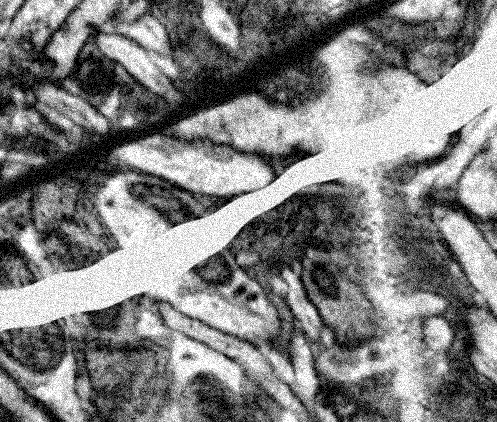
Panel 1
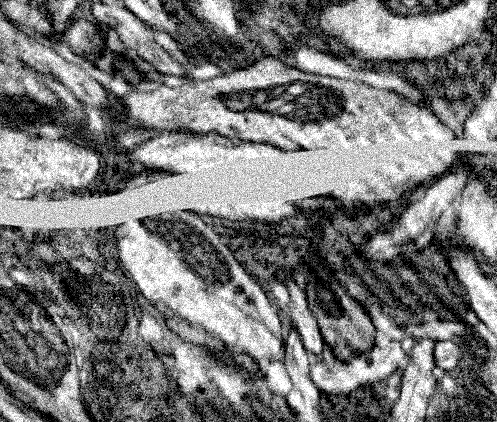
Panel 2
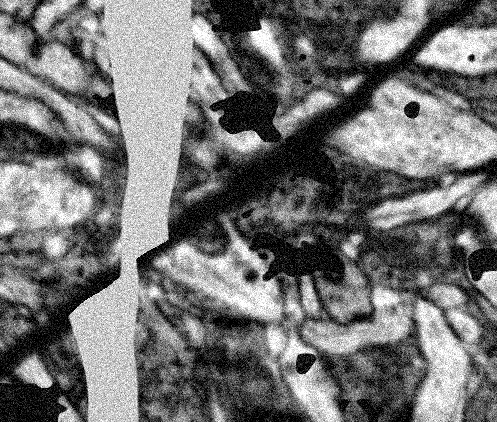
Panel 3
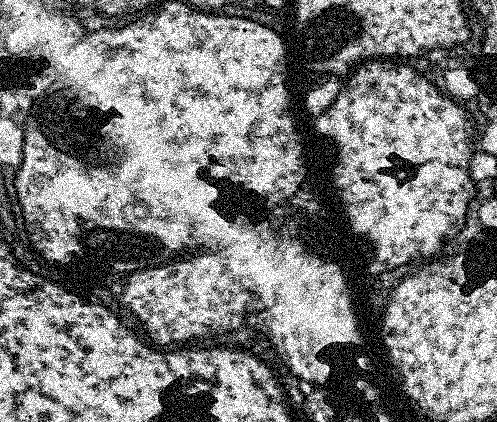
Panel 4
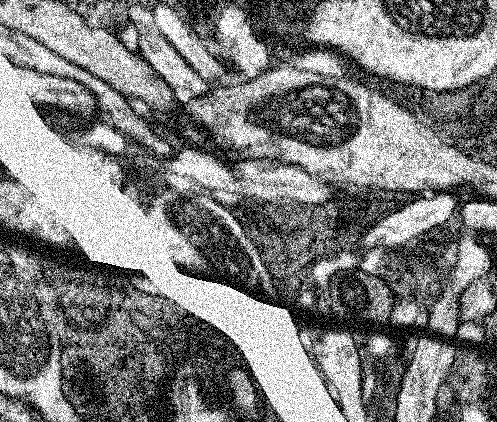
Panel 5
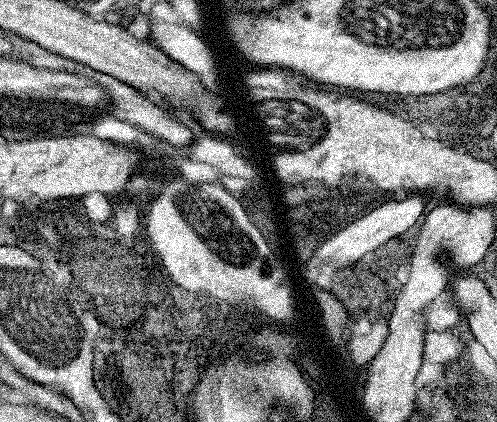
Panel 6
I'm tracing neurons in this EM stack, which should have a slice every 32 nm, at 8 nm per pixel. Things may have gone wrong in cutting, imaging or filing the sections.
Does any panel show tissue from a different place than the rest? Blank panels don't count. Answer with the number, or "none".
4

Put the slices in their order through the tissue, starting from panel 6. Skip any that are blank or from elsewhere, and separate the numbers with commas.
6, 5, 3, 2, 1

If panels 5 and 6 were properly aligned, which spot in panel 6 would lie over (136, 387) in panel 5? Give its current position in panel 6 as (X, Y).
(164, 388)

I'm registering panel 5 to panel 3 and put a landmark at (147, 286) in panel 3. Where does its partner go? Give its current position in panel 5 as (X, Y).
(121, 303)

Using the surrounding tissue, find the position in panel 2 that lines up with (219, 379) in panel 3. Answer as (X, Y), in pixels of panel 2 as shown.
(211, 417)

